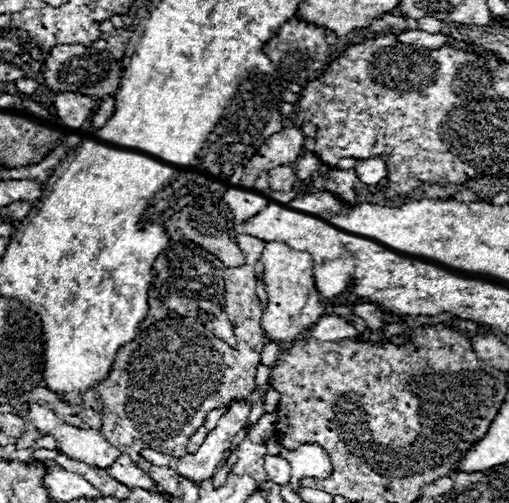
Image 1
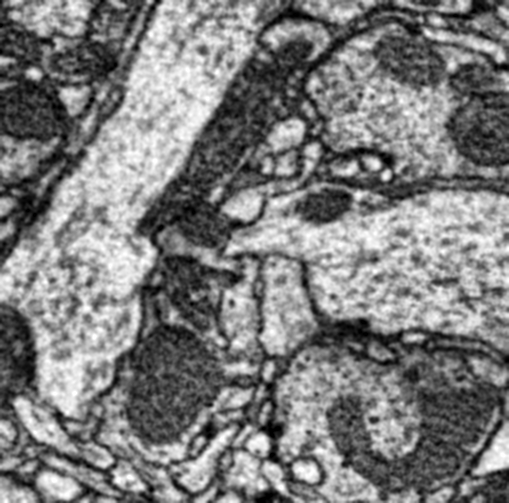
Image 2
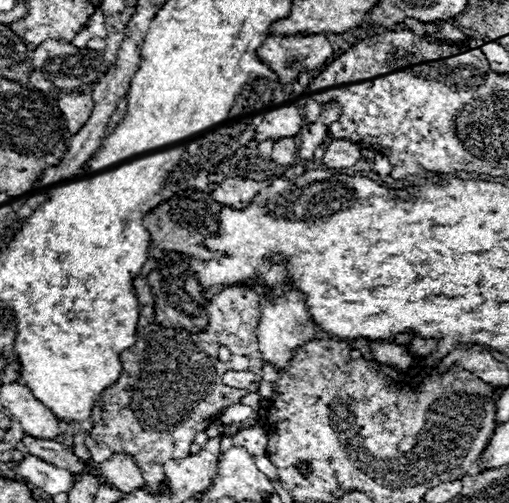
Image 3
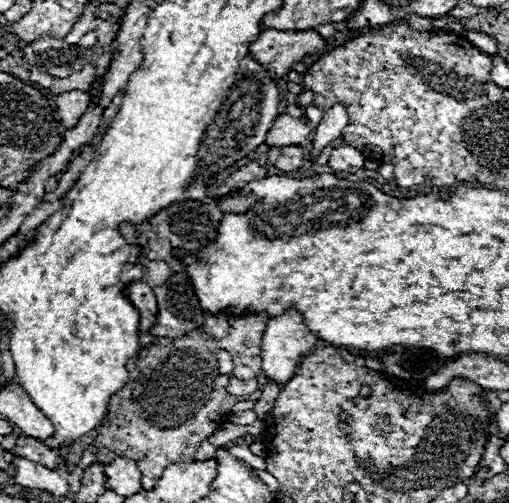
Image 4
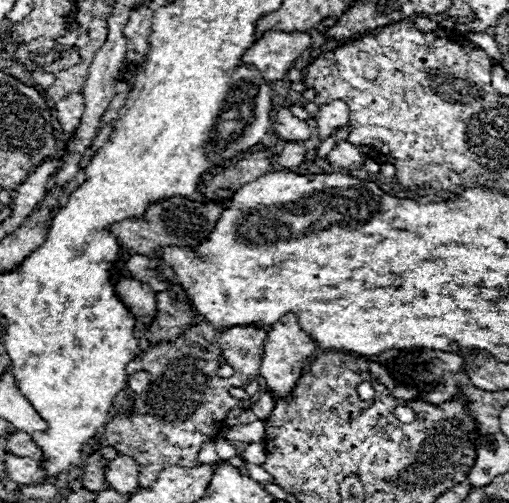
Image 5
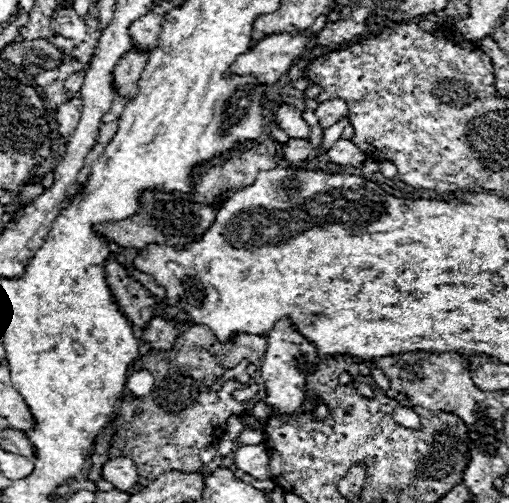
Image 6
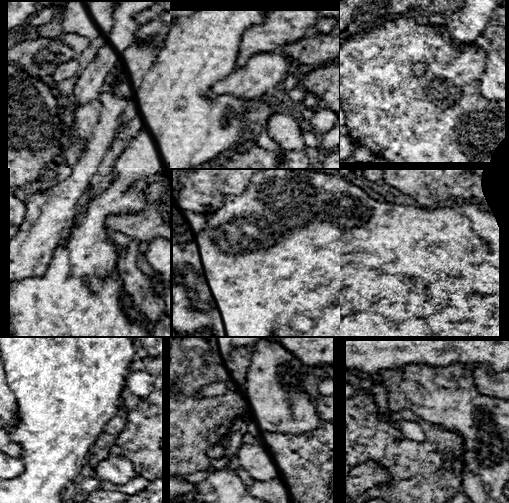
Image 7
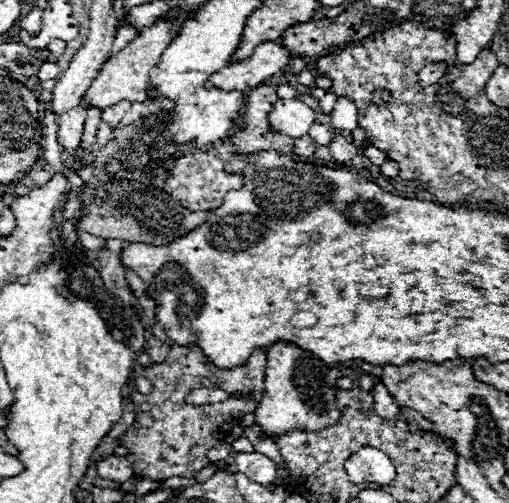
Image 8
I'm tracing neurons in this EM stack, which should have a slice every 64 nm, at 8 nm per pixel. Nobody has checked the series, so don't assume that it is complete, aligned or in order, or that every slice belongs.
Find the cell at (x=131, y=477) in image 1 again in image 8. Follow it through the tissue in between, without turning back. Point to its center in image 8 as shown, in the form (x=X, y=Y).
(x=118, y=469)

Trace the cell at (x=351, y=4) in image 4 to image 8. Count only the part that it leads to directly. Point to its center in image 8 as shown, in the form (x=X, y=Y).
(x=271, y=21)

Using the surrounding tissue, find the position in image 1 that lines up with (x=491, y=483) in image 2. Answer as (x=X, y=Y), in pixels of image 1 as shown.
(x=493, y=474)

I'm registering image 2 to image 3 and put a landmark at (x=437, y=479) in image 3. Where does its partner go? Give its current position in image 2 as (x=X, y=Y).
(x=439, y=483)

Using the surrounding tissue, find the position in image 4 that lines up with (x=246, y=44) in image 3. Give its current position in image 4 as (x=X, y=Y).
(x=243, y=36)

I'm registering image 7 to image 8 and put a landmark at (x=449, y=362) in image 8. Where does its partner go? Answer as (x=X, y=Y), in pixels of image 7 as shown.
(x=450, y=370)

